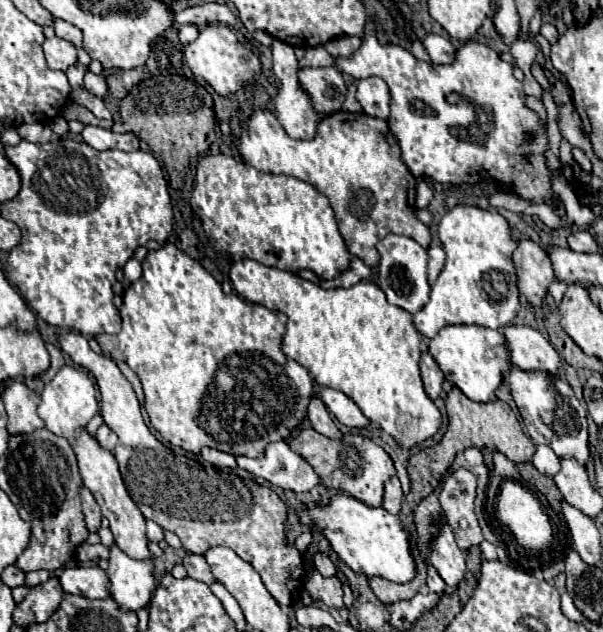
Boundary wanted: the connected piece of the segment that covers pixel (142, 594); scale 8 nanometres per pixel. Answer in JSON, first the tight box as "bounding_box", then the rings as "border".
{"bounding_box":[109,546,155,612],"border":[[[117,546],[111,548],[109,562],[109,596],[117,606],[123,612],[137,612],[147,606],[155,588],[153,562],[133,560]]]}

